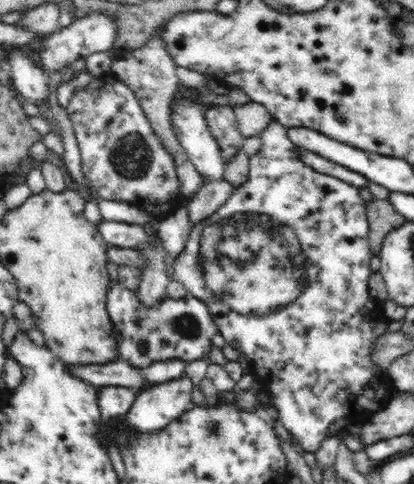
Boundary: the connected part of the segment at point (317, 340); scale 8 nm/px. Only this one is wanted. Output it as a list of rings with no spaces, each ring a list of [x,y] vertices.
[[[276,119],[269,122],[269,126],[259,136],[262,142],[260,150],[250,156],[245,184],[238,186],[207,221],[199,221],[192,226],[185,248],[170,261],[170,268],[174,274],[173,278],[183,284],[187,294],[203,300],[209,307],[218,332],[223,335],[227,344],[236,351],[243,352],[251,361],[254,377],[267,392],[283,426],[298,440],[305,451],[314,453],[320,447],[321,441],[328,438],[329,428],[333,422],[346,420],[346,431],[351,423],[364,424],[373,414],[384,410],[398,391],[388,376],[382,370],[378,370],[372,362],[374,343],[377,338],[387,333],[391,320],[383,314],[382,305],[369,295],[369,276],[372,273],[369,260],[372,253],[369,249],[366,203],[359,195],[357,187],[305,165],[299,159],[299,147],[293,144],[288,136],[288,130]]]

